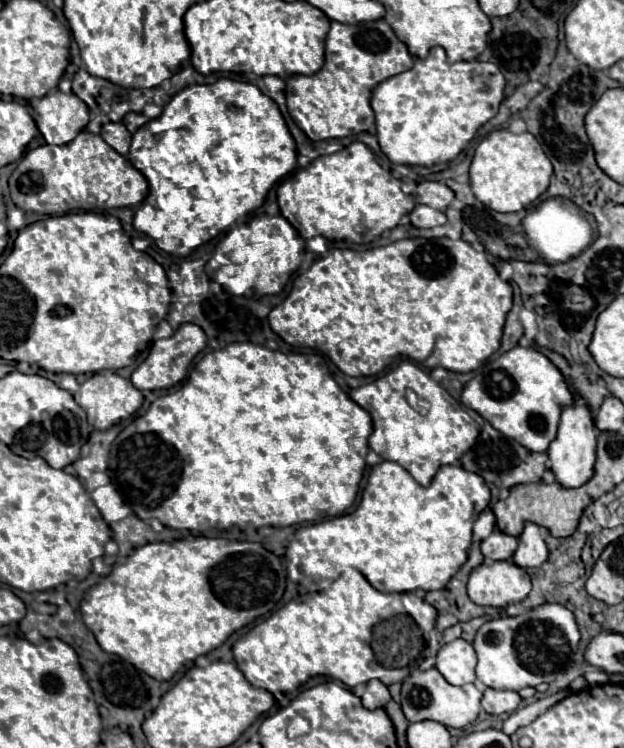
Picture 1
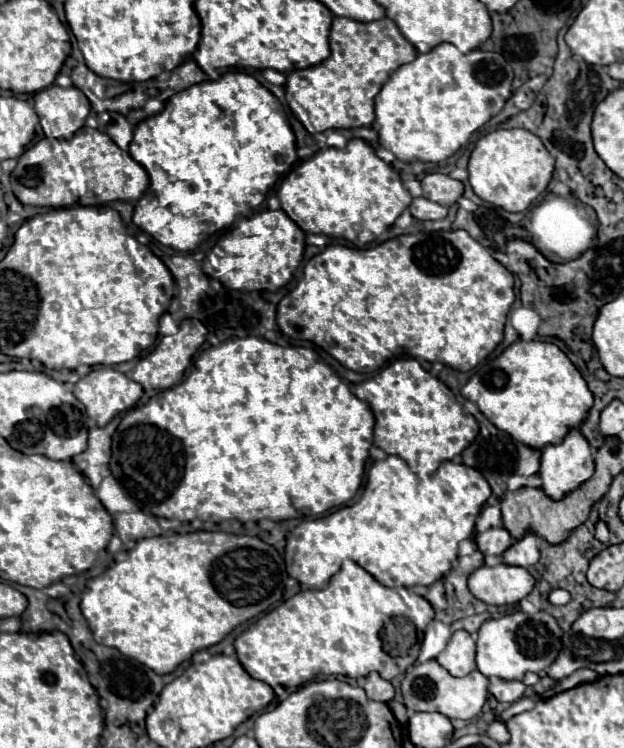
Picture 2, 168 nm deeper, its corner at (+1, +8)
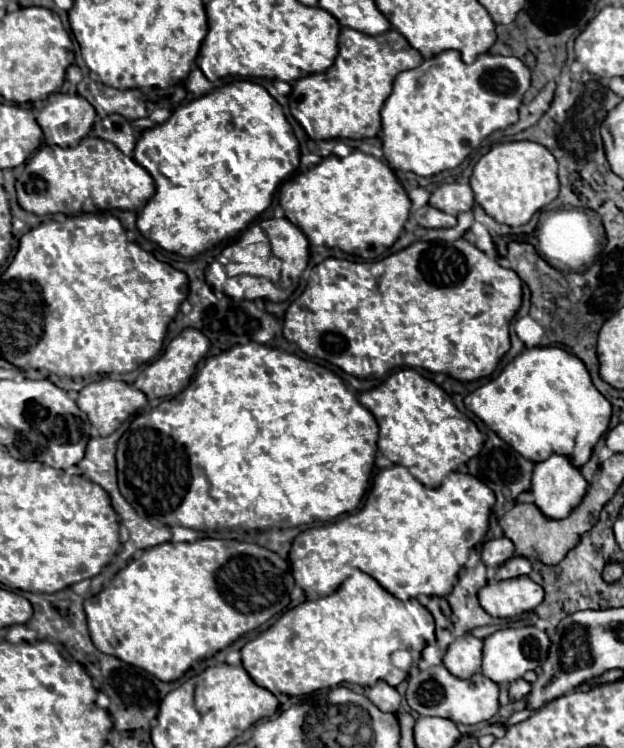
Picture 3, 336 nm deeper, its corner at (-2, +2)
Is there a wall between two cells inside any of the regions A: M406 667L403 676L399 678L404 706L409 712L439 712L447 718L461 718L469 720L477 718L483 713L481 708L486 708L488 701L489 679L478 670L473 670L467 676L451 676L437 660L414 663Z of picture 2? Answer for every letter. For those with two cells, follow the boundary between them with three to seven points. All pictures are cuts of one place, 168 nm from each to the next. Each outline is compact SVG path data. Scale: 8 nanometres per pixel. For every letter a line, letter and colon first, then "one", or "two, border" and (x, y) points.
A: one

